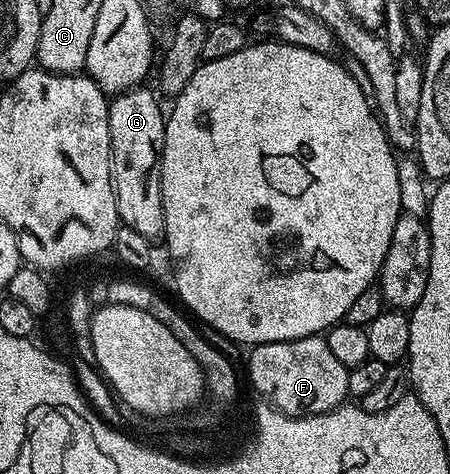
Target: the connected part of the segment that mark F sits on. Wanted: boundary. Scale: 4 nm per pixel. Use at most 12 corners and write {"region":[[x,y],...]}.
{"region":[[327,338],[258,343],[248,379],[295,419],[349,398]]}

